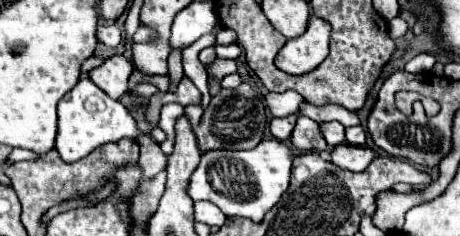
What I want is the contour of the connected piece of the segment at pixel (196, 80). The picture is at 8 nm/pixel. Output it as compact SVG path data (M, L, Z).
M217 26L215 32L199 38L195 44L191 44L187 50L183 50L183 70L185 74L193 80L193 84L203 92L203 96L209 96L207 92L207 70L205 66L199 62L199 52L207 46L213 46L215 44L215 34L221 30L221 26Z

